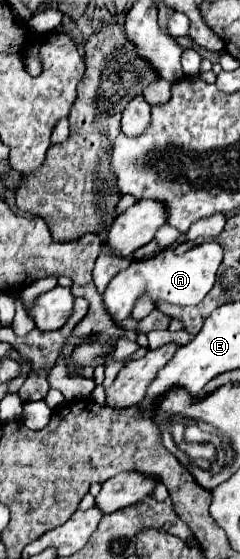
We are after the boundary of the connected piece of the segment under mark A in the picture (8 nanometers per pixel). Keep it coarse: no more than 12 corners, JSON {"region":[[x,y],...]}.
{"region":[[213,239],[186,255],[164,249],[108,283],[116,323],[144,295],[198,305],[221,264]]}

